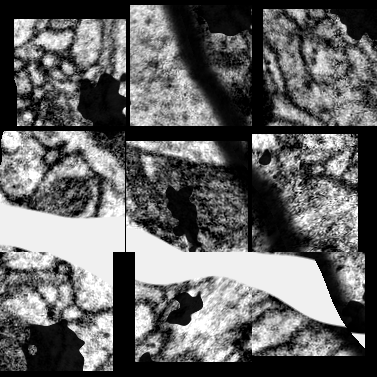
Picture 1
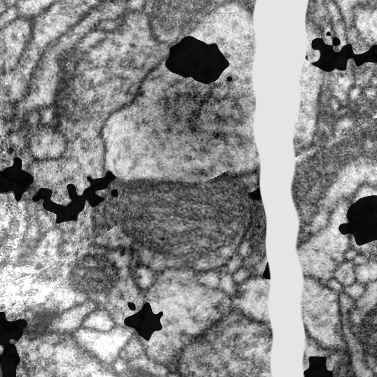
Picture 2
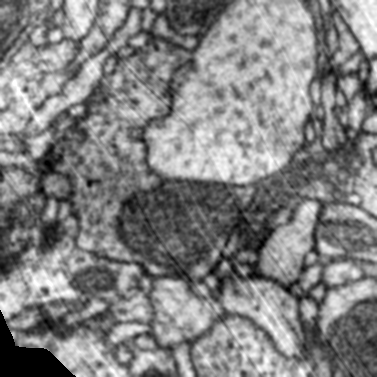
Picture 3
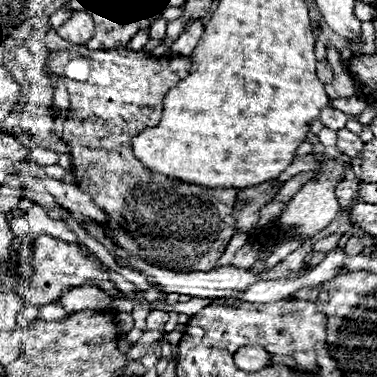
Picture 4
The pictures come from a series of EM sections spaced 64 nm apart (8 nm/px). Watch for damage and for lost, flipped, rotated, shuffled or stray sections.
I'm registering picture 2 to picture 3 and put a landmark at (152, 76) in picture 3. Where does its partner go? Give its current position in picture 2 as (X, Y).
(128, 66)

